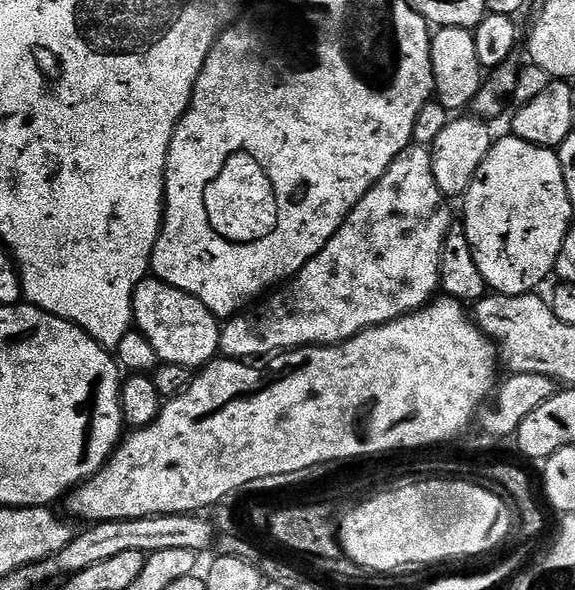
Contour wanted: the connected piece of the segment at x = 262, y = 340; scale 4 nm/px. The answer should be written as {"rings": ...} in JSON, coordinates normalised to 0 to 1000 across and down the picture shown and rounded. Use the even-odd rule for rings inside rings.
{"rings":[[[727,246],[704,251],[680,275],[671,293],[652,308],[652,317],[642,320],[642,327],[635,336],[612,354],[609,368],[590,383],[588,395],[504,476],[494,478],[483,492],[466,498],[456,510],[445,512],[442,517],[431,519],[428,524],[403,534],[400,541],[383,553],[383,597],[398,608],[450,612],[456,602],[471,605],[480,598],[511,595],[517,588],[572,588],[586,581],[598,581],[603,575],[612,575],[614,569],[628,564],[637,554],[661,554],[677,544],[697,539],[701,534],[711,534],[718,527],[730,527],[741,514],[758,505],[760,495],[765,492],[763,431],[770,425],[770,403],[776,402],[779,392],[786,390],[788,385],[784,358],[777,349],[781,349],[779,339],[767,327],[767,320],[760,320],[760,300],[753,300],[753,273],[750,271],[748,254]]]}

